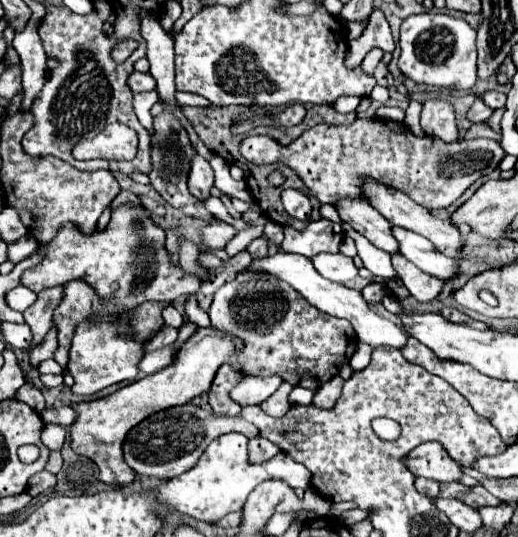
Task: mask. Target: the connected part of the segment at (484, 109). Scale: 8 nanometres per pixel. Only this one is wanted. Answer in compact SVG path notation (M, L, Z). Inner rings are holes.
M475 99L475 103L473 103L471 109L467 111L467 119L469 119L471 123L485 123L485 121L491 117L491 113L493 113L491 107L487 107L481 99Z

